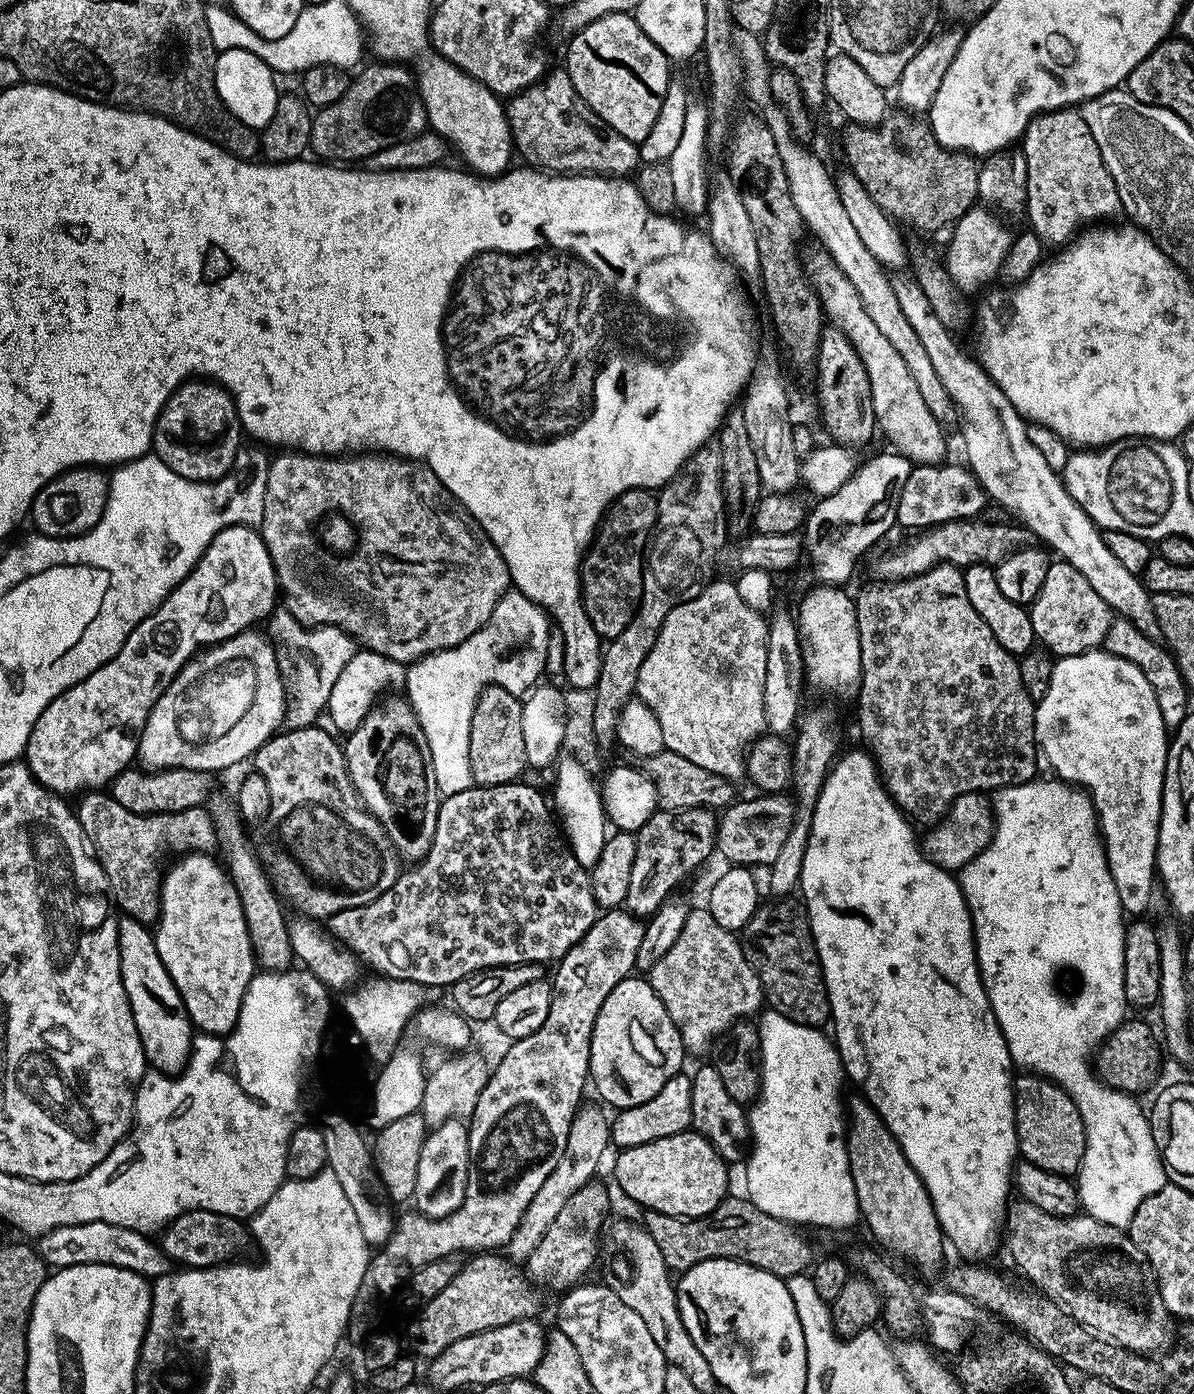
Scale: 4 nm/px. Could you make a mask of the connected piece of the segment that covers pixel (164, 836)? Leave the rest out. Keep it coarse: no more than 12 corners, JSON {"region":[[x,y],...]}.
{"region":[[85,792],[75,809],[115,907],[160,918],[164,856],[211,853],[204,806],[153,816]]}

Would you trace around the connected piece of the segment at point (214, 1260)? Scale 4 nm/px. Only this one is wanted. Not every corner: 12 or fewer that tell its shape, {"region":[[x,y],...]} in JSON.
{"region":[[201,1208],[164,1225],[160,1251],[190,1268],[235,1261],[243,1219]]}

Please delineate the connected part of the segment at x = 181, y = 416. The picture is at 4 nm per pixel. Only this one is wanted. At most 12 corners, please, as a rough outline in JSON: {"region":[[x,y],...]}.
{"region":[[189,378],[151,451],[187,480],[221,480],[242,447],[232,395]]}

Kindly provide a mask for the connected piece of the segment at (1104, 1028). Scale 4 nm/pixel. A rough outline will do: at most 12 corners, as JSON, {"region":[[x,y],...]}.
{"region":[[1008,784],[960,869],[1013,1065],[1060,1084],[1080,1208],[1168,1183],[1090,1061],[1129,1011],[1126,913],[1088,793]]}

